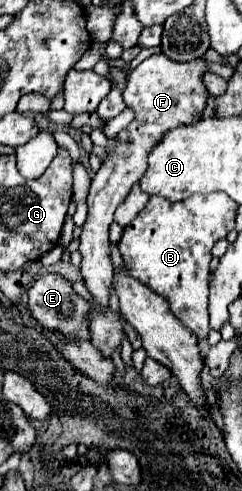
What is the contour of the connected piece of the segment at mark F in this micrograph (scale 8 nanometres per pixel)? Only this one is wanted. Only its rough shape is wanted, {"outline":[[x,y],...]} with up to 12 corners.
{"outline":[[151,55],[123,91],[135,119],[93,177],[79,251],[91,343],[121,347],[109,225],[169,129],[197,123],[209,67]]}

